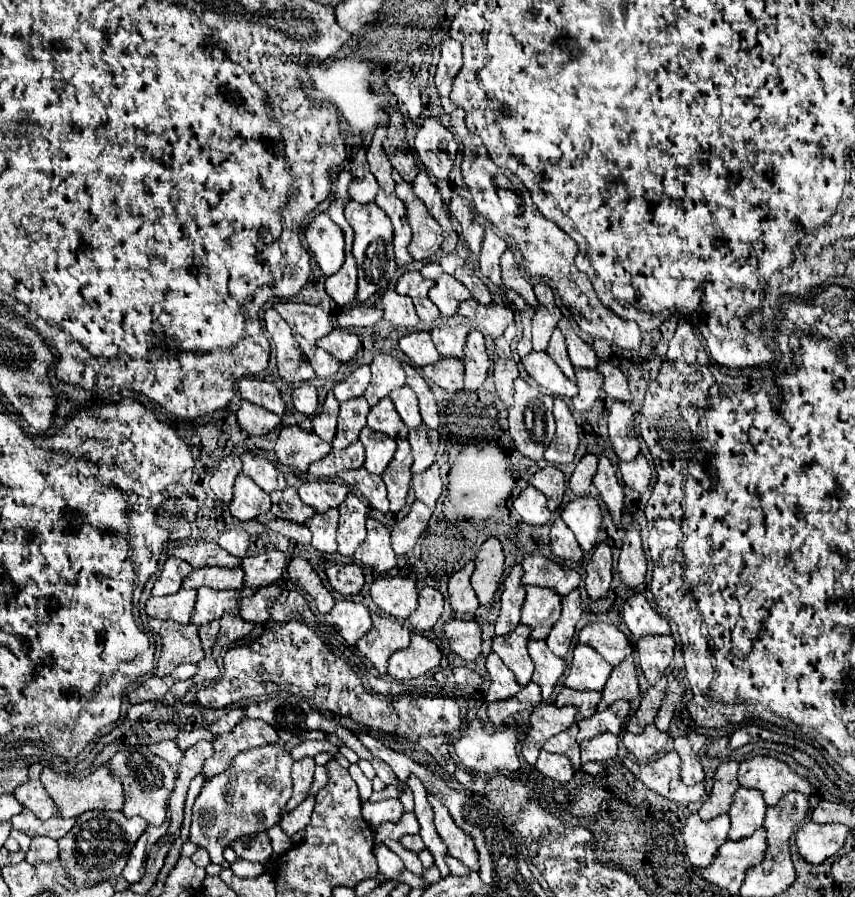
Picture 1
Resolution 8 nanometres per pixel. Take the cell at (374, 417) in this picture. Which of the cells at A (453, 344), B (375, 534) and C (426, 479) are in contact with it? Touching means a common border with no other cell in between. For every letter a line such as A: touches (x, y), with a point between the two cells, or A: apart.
A: apart
B: apart
C: apart

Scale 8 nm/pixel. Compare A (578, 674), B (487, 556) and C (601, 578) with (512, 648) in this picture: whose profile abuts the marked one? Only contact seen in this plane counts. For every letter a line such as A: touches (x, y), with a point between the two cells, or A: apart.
A: apart
B: apart
C: apart

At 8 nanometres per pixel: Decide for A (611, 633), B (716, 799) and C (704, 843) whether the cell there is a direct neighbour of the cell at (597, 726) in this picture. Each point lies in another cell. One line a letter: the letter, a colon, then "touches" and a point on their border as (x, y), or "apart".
A: apart
B: apart
C: apart

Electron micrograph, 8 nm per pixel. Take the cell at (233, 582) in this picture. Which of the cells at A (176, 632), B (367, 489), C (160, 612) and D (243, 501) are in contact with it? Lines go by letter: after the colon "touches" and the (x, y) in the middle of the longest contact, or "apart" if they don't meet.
A: apart
B: apart
C: touches (188, 588)
D: apart

